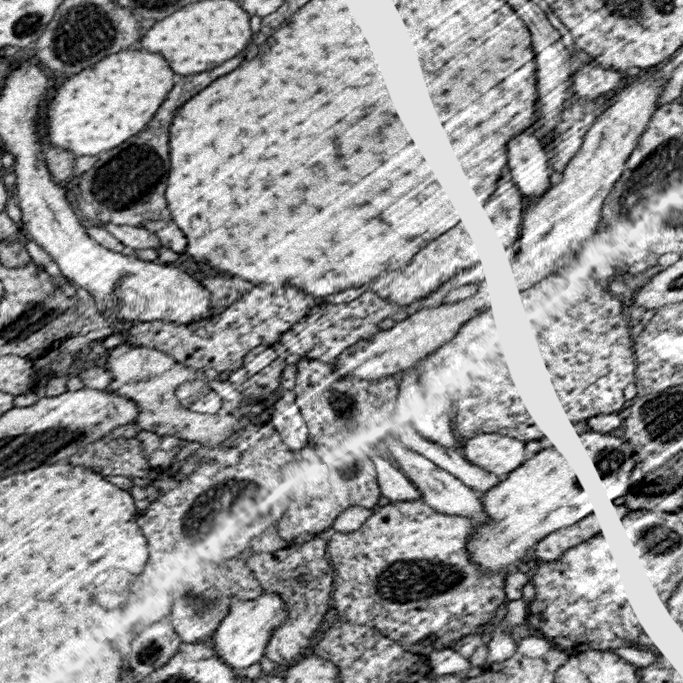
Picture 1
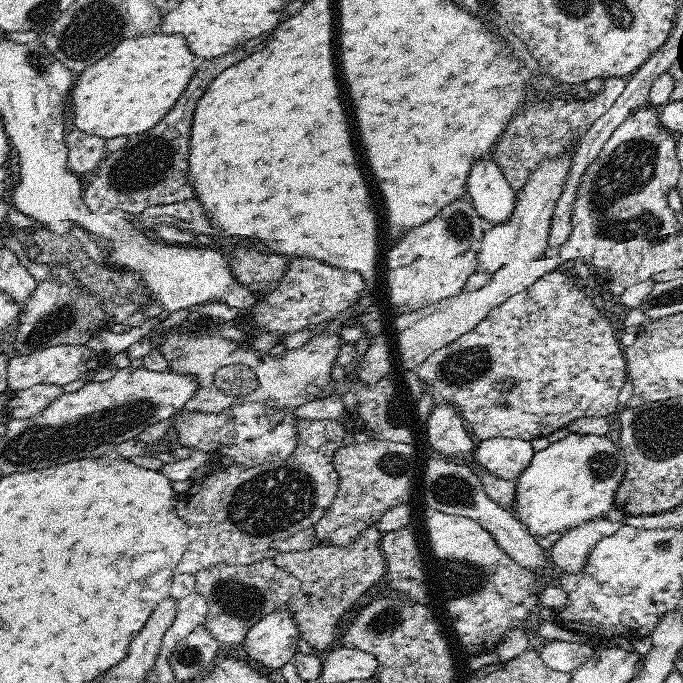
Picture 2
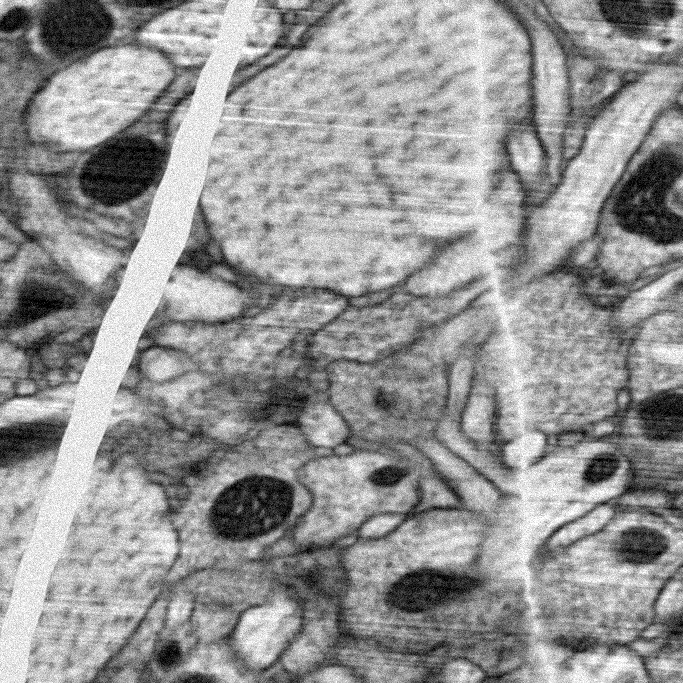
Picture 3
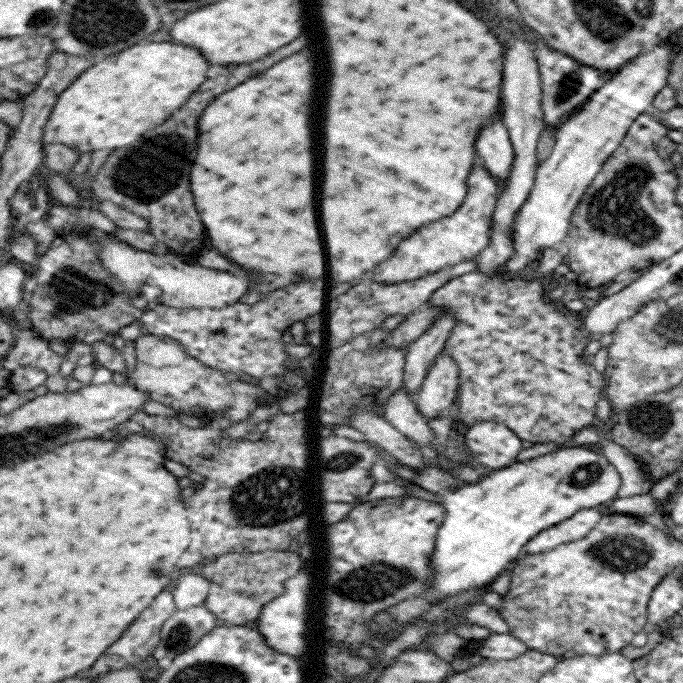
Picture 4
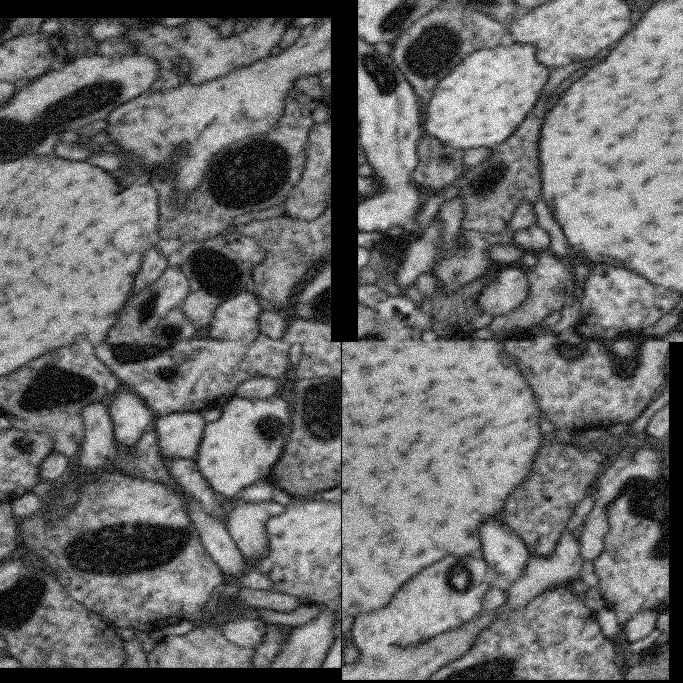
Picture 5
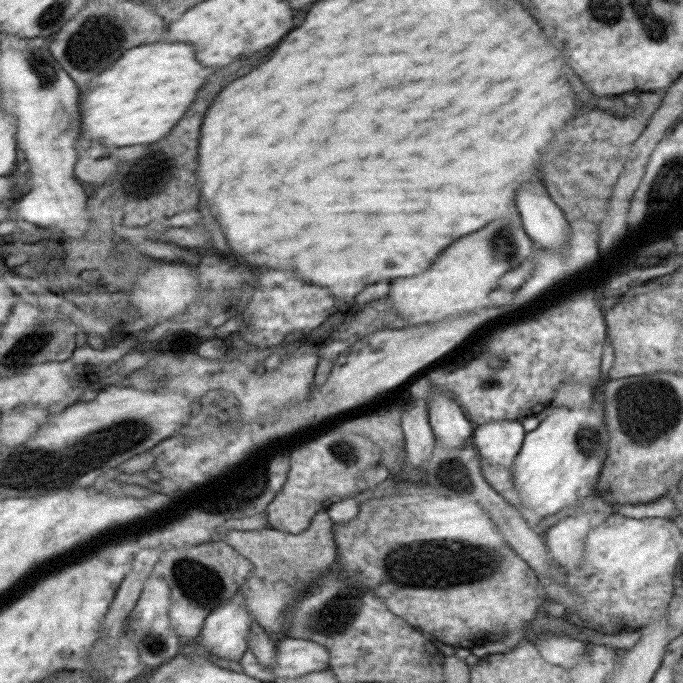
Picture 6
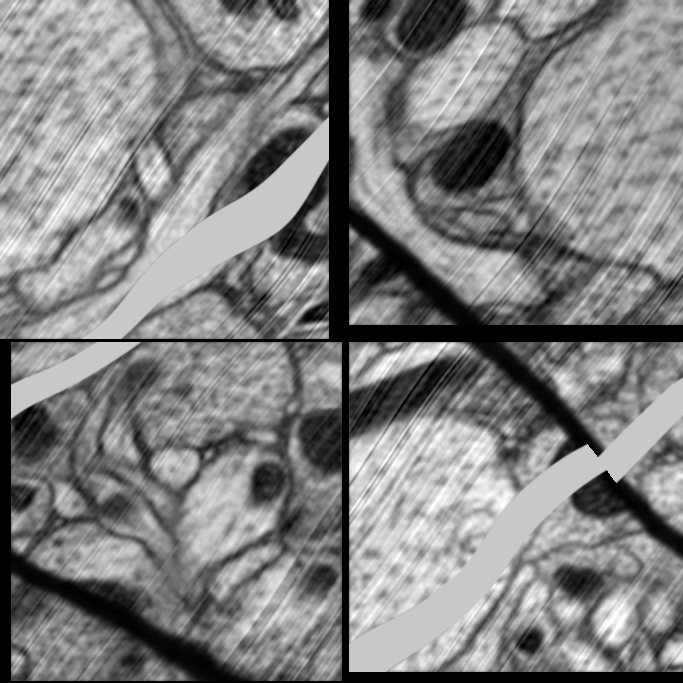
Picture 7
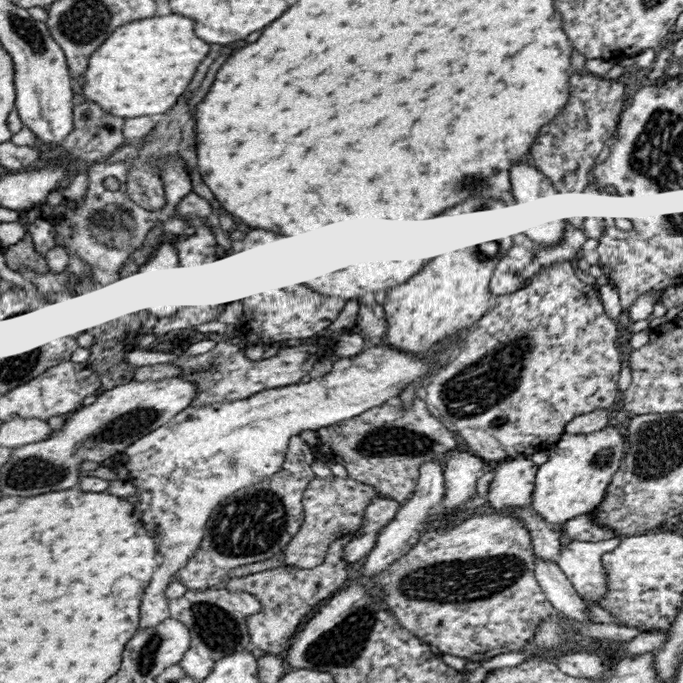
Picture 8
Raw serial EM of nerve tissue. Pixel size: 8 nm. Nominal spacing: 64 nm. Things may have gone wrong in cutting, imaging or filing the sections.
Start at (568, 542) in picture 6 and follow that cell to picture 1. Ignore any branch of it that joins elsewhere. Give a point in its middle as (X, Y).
(548, 549)

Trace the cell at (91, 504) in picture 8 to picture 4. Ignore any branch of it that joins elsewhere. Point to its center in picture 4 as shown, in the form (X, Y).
(18, 581)

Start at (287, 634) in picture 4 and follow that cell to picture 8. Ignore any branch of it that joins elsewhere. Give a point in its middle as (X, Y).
(232, 681)

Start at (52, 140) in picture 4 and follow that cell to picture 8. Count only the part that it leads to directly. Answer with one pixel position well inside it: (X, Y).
(142, 70)

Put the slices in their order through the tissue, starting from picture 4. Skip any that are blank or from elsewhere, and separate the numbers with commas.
4, 3, 1, 7, 2, 6, 5, 8

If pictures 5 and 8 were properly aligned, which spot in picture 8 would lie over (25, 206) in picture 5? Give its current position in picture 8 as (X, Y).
(53, 534)

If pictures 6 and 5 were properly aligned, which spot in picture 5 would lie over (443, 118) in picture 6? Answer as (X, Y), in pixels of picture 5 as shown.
(407, 455)

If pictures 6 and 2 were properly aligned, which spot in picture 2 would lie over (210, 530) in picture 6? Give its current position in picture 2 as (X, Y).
(254, 552)

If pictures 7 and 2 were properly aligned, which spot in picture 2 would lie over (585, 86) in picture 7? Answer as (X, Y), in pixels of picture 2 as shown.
(255, 107)

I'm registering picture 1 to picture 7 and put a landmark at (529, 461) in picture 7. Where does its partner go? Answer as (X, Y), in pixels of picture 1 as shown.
(158, 519)

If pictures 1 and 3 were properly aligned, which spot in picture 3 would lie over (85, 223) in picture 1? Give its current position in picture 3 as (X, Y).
(76, 216)

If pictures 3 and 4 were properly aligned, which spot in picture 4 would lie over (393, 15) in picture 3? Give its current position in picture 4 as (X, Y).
(348, 6)

